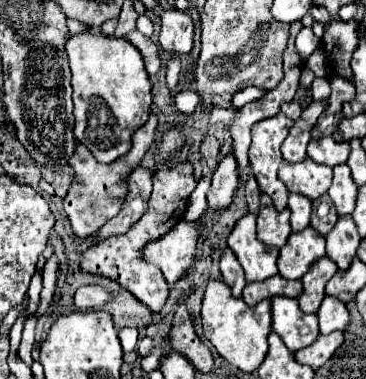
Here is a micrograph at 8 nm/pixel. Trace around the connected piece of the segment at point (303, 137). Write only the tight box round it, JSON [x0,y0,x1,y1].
[281,100,327,162]

